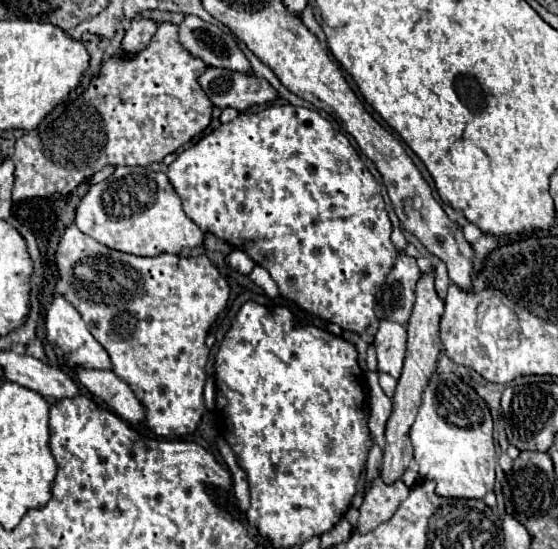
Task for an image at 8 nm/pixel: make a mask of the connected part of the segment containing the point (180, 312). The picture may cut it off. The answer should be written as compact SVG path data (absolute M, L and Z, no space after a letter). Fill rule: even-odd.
M70 225L56 249L58 283L56 291L80 313L92 337L108 351L114 373L126 381L146 407L146 425L160 437L180 437L196 431L204 414L204 386L208 347L204 343L210 325L226 307L230 287L224 275L210 263L206 255L180 257L160 253L154 257L138 257L114 251ZM136 293L136 315L130 309Z

